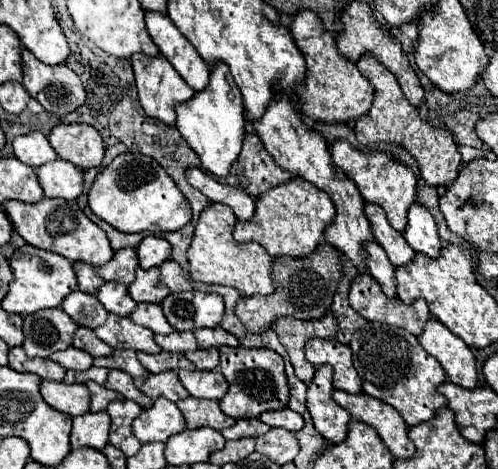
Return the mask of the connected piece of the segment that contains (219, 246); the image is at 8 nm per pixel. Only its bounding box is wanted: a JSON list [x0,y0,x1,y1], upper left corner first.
[187,202,271,296]

